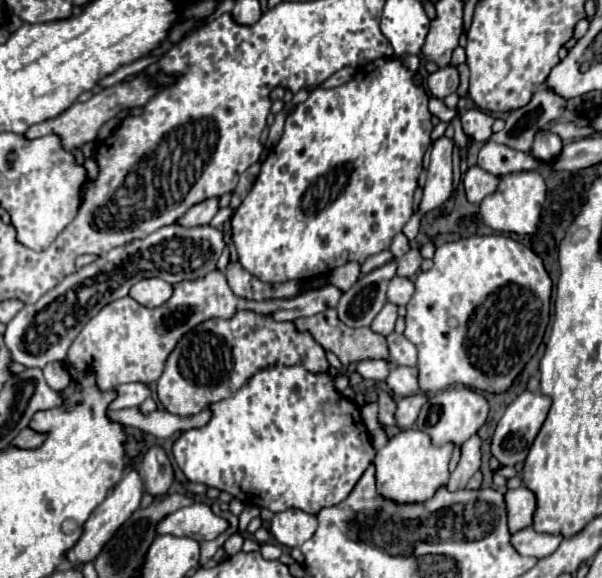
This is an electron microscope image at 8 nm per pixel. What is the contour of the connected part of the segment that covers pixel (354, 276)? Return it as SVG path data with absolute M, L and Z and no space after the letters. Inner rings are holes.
M348 261L346 265L340 265L330 273L330 283L340 287L342 291L348 291L360 277L360 265L356 261Z

